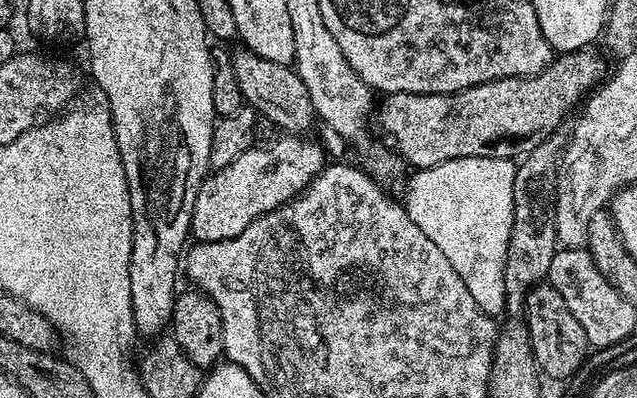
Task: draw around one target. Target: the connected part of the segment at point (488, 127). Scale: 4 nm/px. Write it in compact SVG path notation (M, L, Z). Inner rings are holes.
M586 49L583 51L567 51L558 54L554 58L553 62L548 63L545 68L537 75L520 75L519 77L503 77L502 79L496 79L495 81L487 81L486 83L480 83L474 87L468 87L462 91L456 91L455 93L447 93L446 95L428 95L427 93L399 93L394 91L386 94L385 99L380 100L379 110L376 112L375 119L381 122L381 127L387 134L393 138L392 146L395 148L398 155L406 164L410 163L410 168L420 169L423 167L434 167L439 165L443 161L451 161L455 157L499 157L500 159L512 159L516 160L518 157L524 157L529 152L535 150L542 141L546 139L548 135L554 134L558 130L557 127L561 123L561 118L572 109L576 108L578 104L582 102L606 78L607 70L605 71L605 59L599 52L593 51L597 49Z

